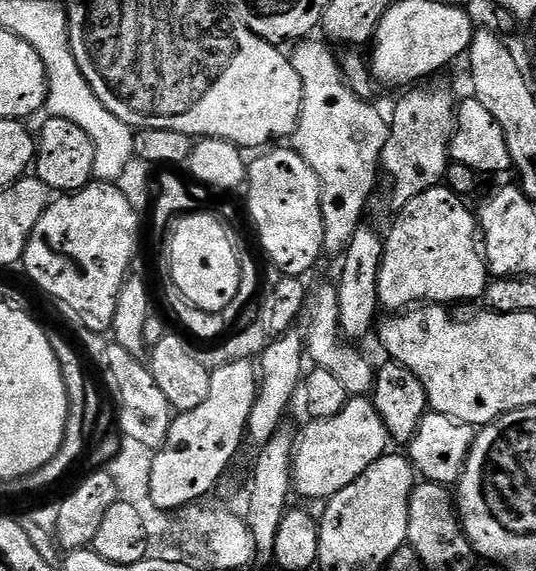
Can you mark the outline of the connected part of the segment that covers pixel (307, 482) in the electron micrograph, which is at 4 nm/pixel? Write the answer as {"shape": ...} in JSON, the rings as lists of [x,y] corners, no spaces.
{"shape":[[[356,396],[347,399],[344,410],[332,418],[310,420],[302,436],[297,437],[294,451],[294,492],[310,500],[325,502],[344,486],[352,486],[372,462],[387,455],[392,441],[384,418],[376,410],[373,399]]]}

